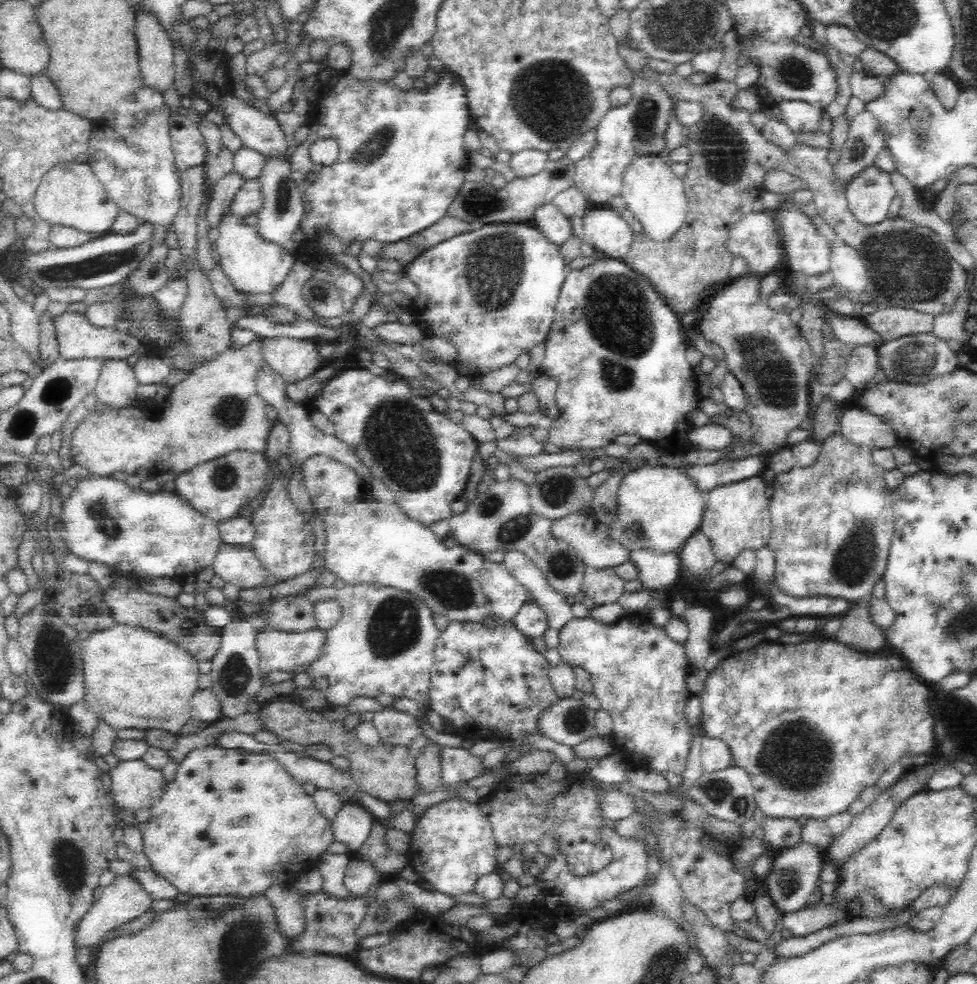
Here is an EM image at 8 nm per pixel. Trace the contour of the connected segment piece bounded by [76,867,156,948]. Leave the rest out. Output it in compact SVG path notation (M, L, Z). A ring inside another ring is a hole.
M134 867L130 872L117 876L110 886L102 892L101 898L98 899L92 909L82 918L80 925L76 928L77 947L80 946L97 946L102 943L104 936L108 936L112 930L122 928L126 924L136 920L136 918L146 914L156 904L156 899L148 893L145 885L137 877Z

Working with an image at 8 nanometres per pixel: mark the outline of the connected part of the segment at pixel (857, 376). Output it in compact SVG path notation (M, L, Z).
M866 342L851 344L845 378L855 389L859 389L873 378L878 364L878 344Z

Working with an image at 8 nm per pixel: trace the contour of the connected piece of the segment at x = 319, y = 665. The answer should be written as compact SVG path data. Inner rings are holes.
M377 584L344 585L340 590L328 586L312 585L299 596L314 604L317 601L334 598L342 607L342 616L334 628L328 629L329 643L324 656L307 669L312 679L316 679L316 689L320 690L333 705L346 706L355 696L380 694L410 698L416 702L419 710L426 712L430 706L431 670L434 666L435 650L440 636L436 629L434 613L411 592L398 590Z

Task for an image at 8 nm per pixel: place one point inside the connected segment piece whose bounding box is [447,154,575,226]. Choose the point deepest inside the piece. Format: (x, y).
(479, 202)

